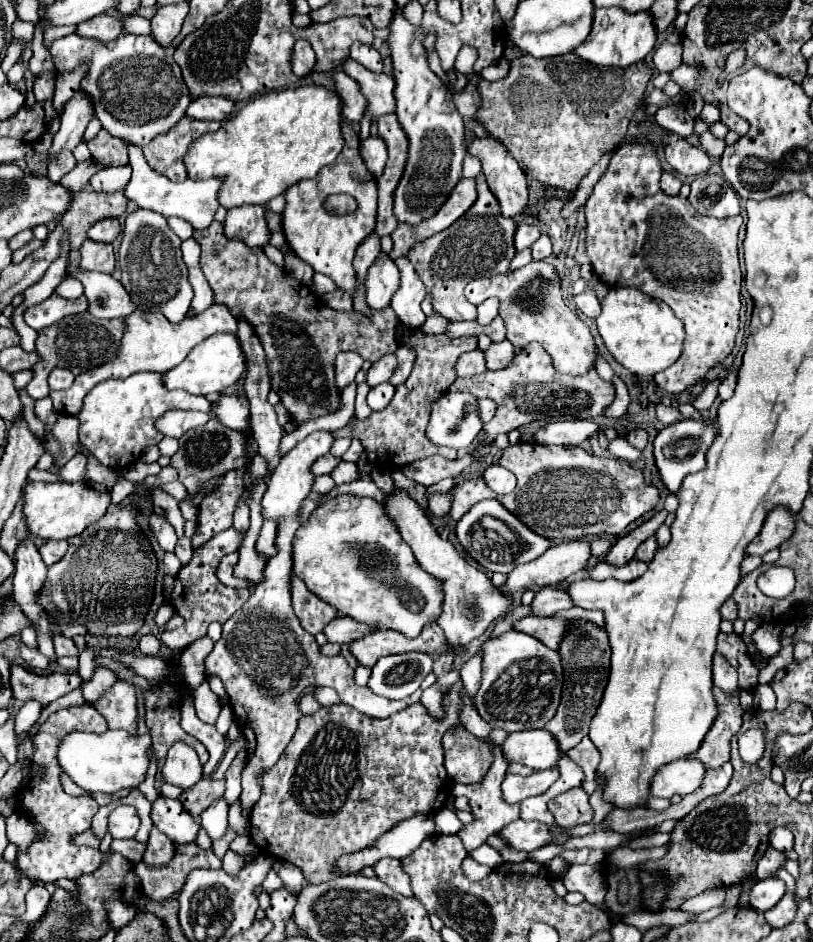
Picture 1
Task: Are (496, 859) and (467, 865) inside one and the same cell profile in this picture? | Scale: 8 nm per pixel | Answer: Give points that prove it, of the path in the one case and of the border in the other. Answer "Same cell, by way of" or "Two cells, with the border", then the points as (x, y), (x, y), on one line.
Two cells, with the border (469, 855), (473, 857), (473, 859), (476, 860), (476, 862), (488, 865), (490, 866), (490, 868), (493, 868), (494, 870)

